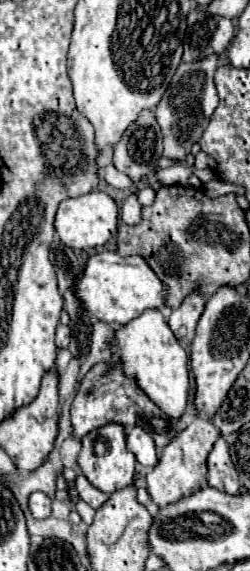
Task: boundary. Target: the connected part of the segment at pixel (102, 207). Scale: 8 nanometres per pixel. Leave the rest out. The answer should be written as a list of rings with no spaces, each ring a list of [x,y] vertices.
[[[91,191],[81,197],[69,197],[59,205],[59,211],[55,217],[55,231],[59,239],[71,249],[85,251],[85,249],[101,247],[117,231],[117,205],[107,193],[101,193],[101,191]]]

